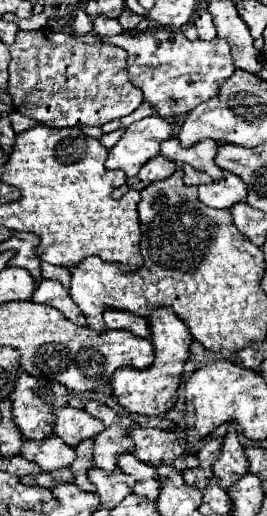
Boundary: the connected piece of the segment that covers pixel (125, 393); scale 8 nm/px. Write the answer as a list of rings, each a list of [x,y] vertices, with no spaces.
[[[155,308],[151,316],[147,318],[149,330],[151,330],[151,344],[155,350],[155,360],[149,368],[145,370],[135,370],[135,368],[117,368],[111,376],[111,388],[117,398],[117,402],[127,410],[135,414],[145,414],[145,416],[159,416],[165,414],[177,398],[177,388],[181,382],[181,372],[183,364],[189,356],[189,344],[193,340],[189,328],[175,316],[171,308]]]

